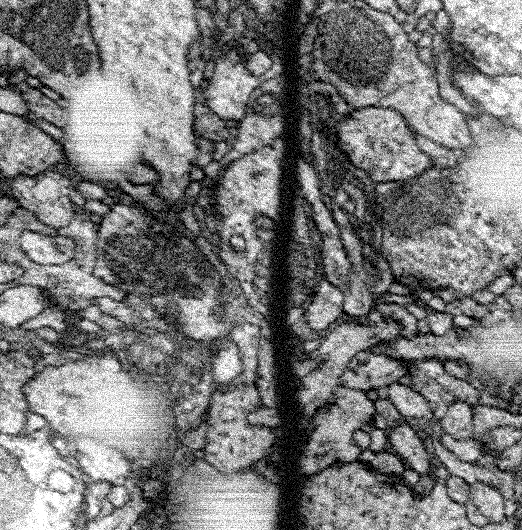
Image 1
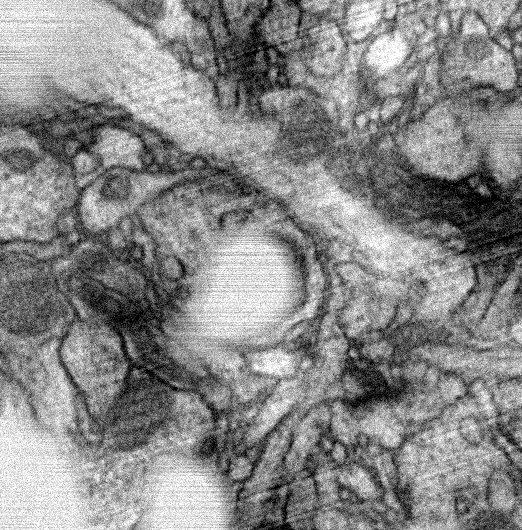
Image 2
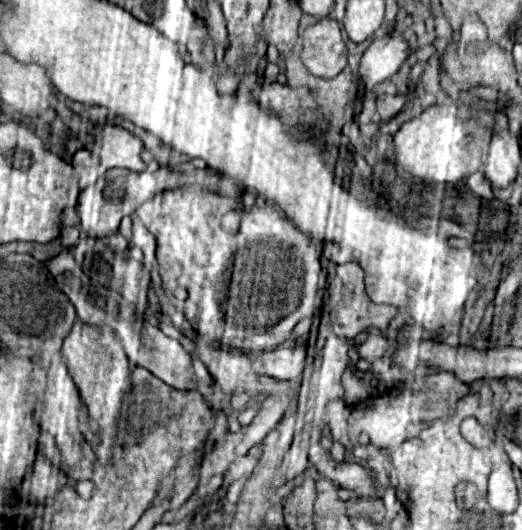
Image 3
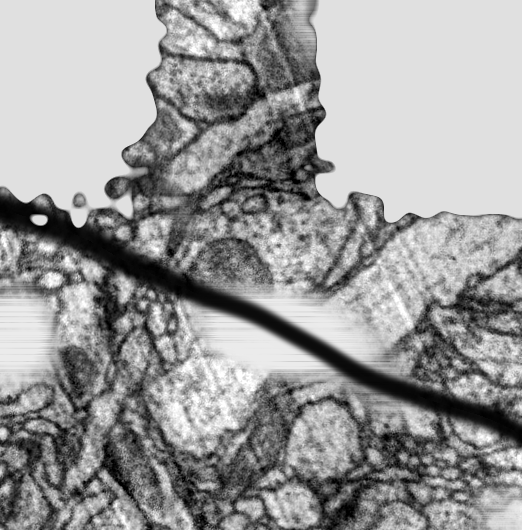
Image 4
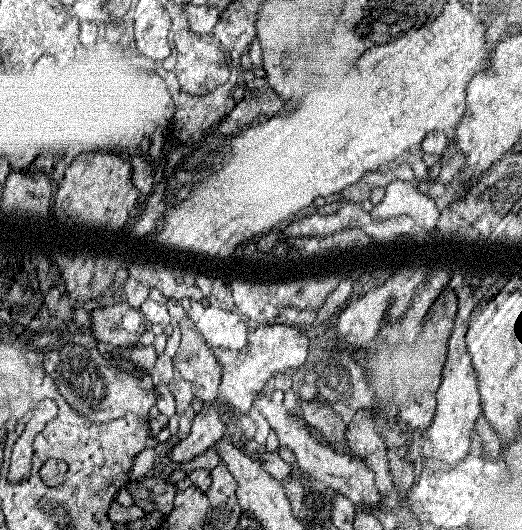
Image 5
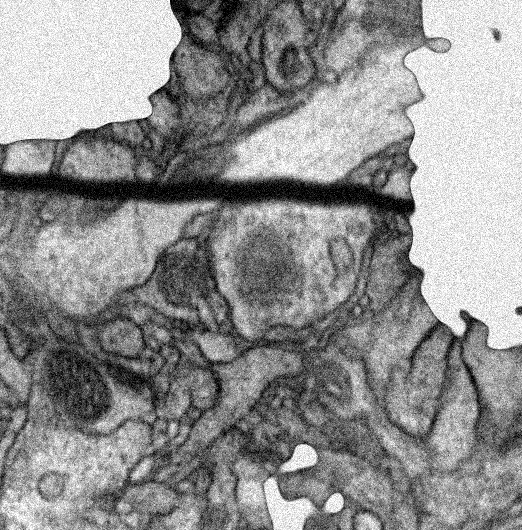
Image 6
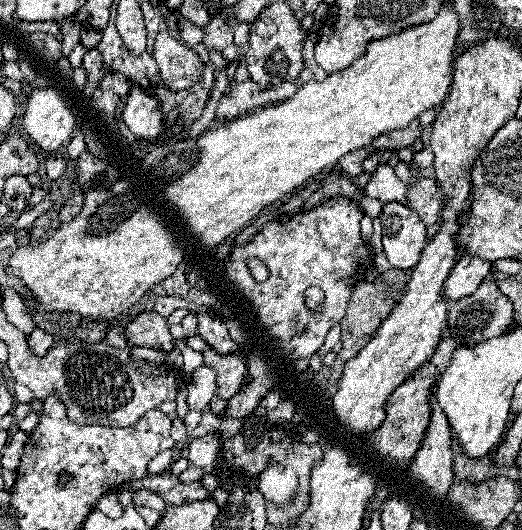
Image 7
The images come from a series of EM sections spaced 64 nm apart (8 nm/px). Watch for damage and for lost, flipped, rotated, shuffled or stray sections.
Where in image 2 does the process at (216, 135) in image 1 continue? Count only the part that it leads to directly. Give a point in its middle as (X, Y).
(153, 143)

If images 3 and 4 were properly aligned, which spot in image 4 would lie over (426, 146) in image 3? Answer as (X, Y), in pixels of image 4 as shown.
(326, 438)

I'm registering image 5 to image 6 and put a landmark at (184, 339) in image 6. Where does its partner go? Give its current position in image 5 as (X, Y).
(186, 319)

